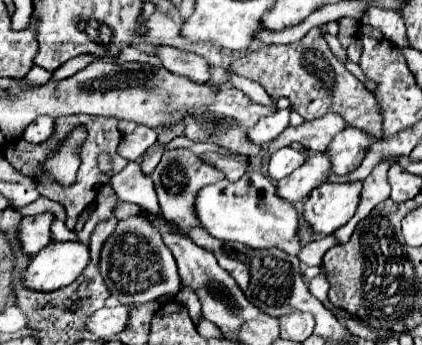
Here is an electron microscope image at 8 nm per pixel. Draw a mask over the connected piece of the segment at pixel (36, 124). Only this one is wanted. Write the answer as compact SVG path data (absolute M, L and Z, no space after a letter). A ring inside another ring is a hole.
M40 116L26 126L26 132L22 134L22 138L28 142L44 142L52 134L52 130L54 130L54 118Z

